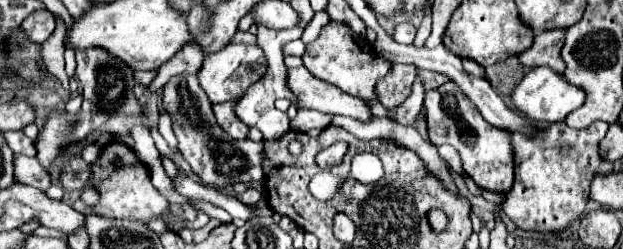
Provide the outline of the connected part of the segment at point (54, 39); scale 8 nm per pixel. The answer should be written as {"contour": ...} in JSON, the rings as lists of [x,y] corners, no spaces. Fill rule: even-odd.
{"contour":[[[55,16],[57,26],[52,36],[46,40],[41,47],[41,54],[46,69],[59,78],[62,86],[69,89],[69,80],[65,72],[65,60],[63,44],[66,35],[66,27],[59,17]]]}

